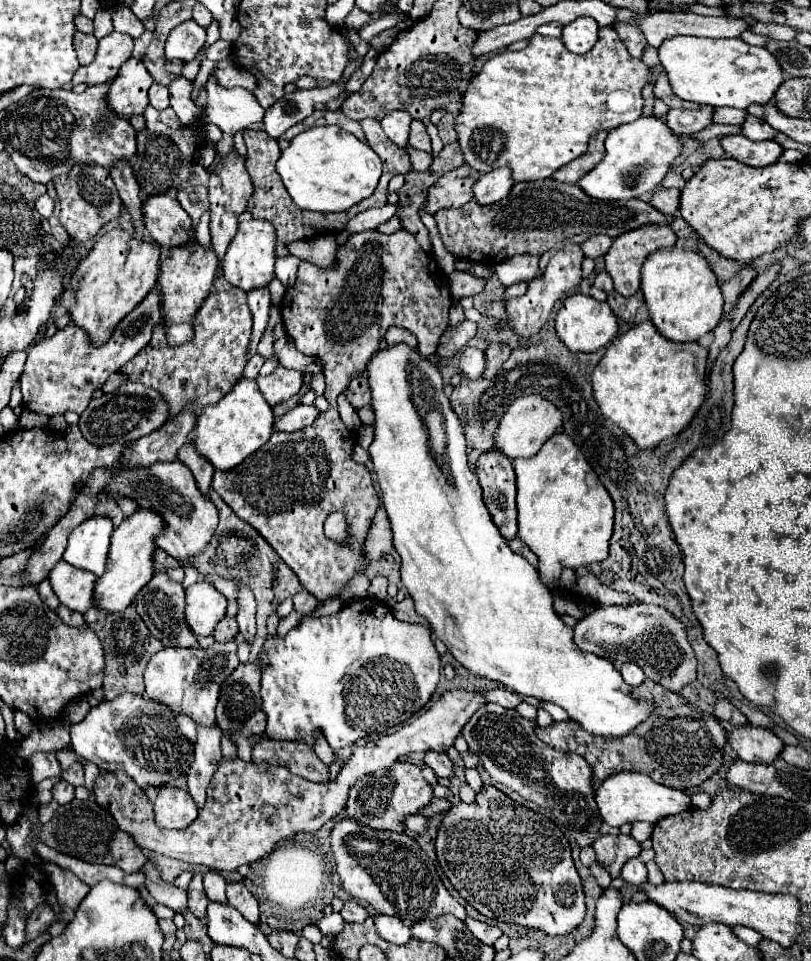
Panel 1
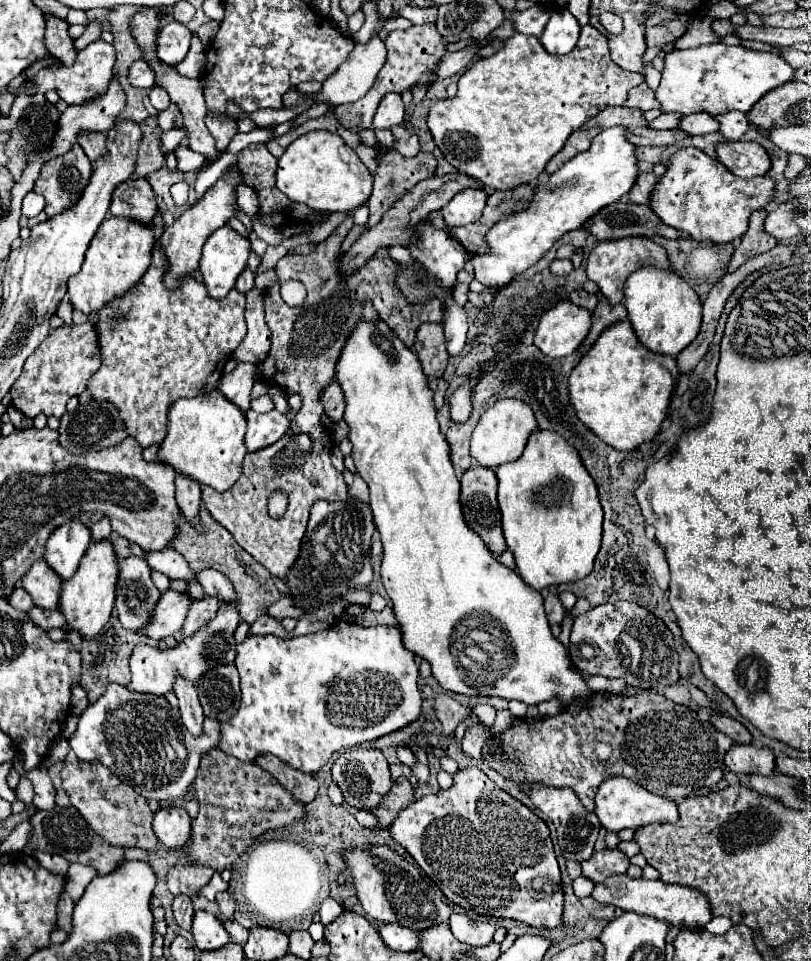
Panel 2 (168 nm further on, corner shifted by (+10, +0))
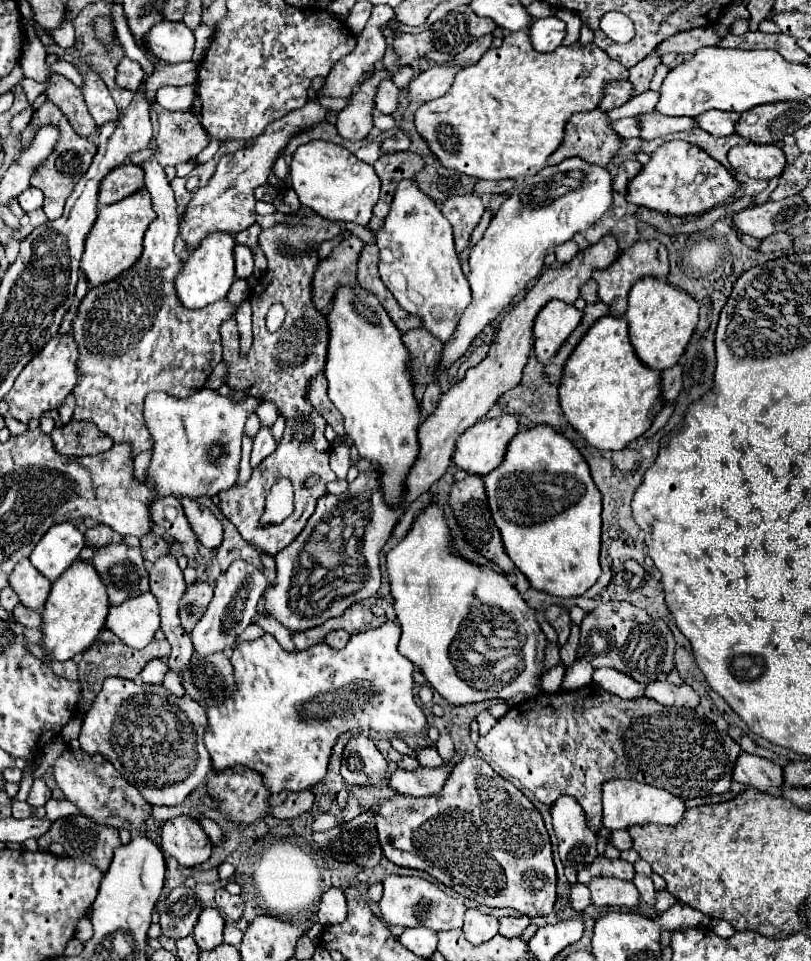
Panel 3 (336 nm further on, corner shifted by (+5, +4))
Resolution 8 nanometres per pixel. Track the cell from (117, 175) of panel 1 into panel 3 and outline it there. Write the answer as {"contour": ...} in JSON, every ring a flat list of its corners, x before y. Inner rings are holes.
{"contour":[[55,75,45,93,47,93,47,99,53,101,65,113,75,133,79,133,85,139,93,139,93,133,99,127,93,125,93,117,89,117,89,109,85,109,85,99,79,87,75,87,65,77]]}

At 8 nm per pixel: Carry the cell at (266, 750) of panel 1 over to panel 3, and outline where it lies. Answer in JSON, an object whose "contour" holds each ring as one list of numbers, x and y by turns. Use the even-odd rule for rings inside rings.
{"contour":[[305,789,301,793,275,793,269,799,269,805,273,807,273,817,279,819,293,819,301,813,309,811,315,803,315,793,311,789]]}

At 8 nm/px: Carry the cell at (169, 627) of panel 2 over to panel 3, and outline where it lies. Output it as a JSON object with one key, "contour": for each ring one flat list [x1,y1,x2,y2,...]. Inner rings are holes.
{"contour":[[145,593,117,607,113,605,109,609,105,627,133,649,147,647,161,629,157,597,153,597,153,593]]}

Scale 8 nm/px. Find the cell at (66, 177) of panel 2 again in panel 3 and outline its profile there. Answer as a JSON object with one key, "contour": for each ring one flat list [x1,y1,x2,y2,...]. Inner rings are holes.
{"contour":[[47,101,47,103,43,103,43,105,39,107,39,111,35,113,31,125,23,131,23,145,27,145,27,143,31,141,31,137,35,135,35,131,37,131,41,125,47,125,47,123,53,123,53,125,57,125,57,127,61,129,61,139,59,139,55,151,51,153,51,157,49,157,49,159,39,167,39,171,33,175,33,187,37,187,37,189,41,189,41,191,45,193,45,203,43,203,45,215,47,215,49,219,57,219,57,217,61,217,61,213,63,213,65,199,69,197,69,193,73,191,73,187,77,185,77,181,79,181,79,179,85,175,85,171,89,169,91,159,93,159,93,155,95,155,97,149,95,149,95,145,93,145,89,139,79,137,79,135,71,129,71,125,69,125,69,121,65,119,65,115,63,115,63,113,57,109,57,105,53,105,51,101]]}

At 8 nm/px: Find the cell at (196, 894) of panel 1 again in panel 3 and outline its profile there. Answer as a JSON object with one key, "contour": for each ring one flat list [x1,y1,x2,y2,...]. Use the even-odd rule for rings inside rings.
{"contour":[[181,885,175,887,159,909,159,923,163,927,163,935,171,939,181,939,193,933,197,917,201,913,201,903,193,887]]}

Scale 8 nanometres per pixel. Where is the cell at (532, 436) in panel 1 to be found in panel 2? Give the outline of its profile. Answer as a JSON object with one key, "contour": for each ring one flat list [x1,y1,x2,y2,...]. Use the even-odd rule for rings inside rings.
{"contour":[[502,399,496,405,492,405,476,425,472,439,470,439,470,457,488,469,496,469,504,463,516,461,520,453,524,451,524,445,530,437,530,433,536,429,536,417,524,401,518,399]]}

